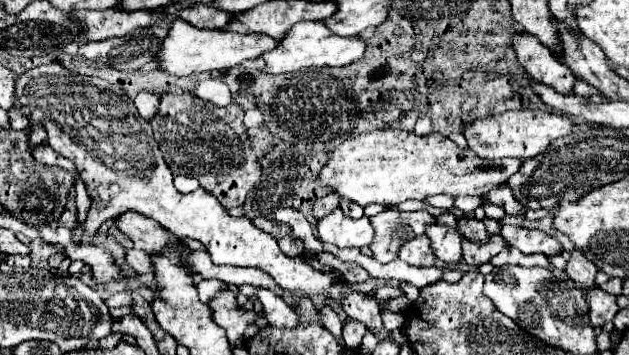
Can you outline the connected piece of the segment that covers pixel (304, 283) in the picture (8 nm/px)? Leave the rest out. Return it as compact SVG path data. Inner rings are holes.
M59 64L33 68L17 78L19 102L31 110L33 122L47 130L49 146L69 158L79 168L81 180L85 182L91 210L83 224L81 242L89 244L105 220L131 210L153 218L177 238L199 240L213 264L259 268L283 290L299 292L307 298L317 294L329 296L329 290L337 284L337 276L315 270L303 256L285 256L271 234L253 226L245 216L229 216L217 198L203 188L188 194L177 192L151 124L139 116L133 100L123 88L129 88L129 70L115 70L111 66L105 66L105 80L75 76ZM105 110L109 110L111 120L105 120Z

